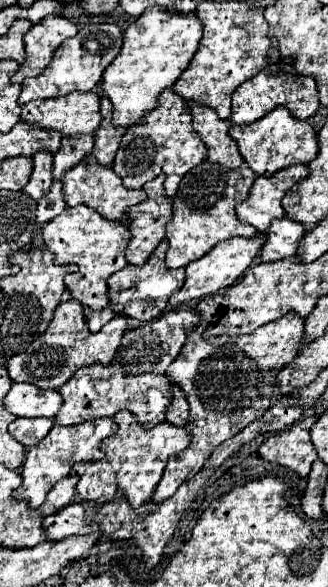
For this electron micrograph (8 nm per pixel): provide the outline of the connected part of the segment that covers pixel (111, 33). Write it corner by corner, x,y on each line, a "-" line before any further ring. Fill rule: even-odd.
91,23
79,29
79,33
71,39
65,39
65,43
55,51
51,65
43,69
43,73
35,79
25,79
23,89
19,95
19,105
29,103
33,99
55,99
69,95
73,91
85,93
91,91
99,81
103,71
113,63
113,59
119,55
123,47
123,33
115,23

